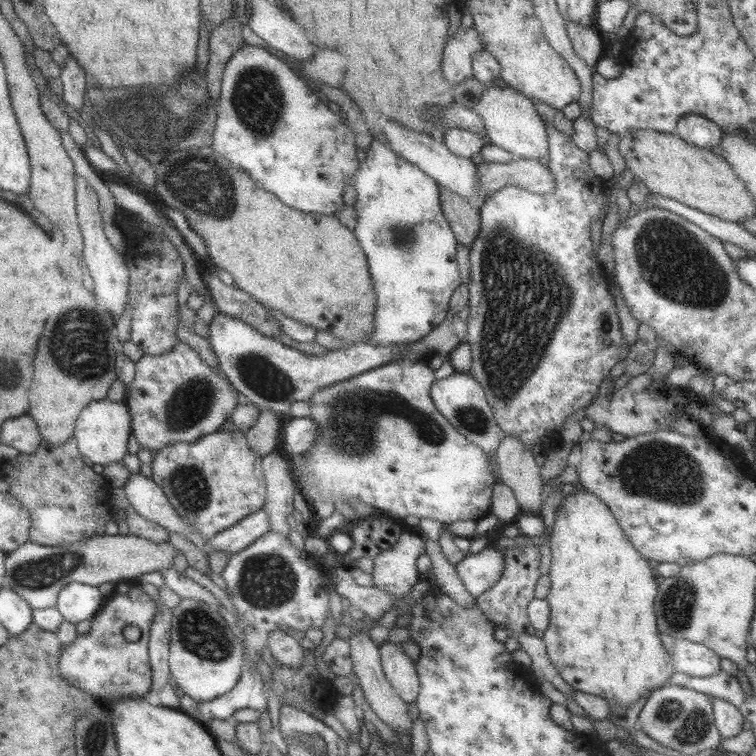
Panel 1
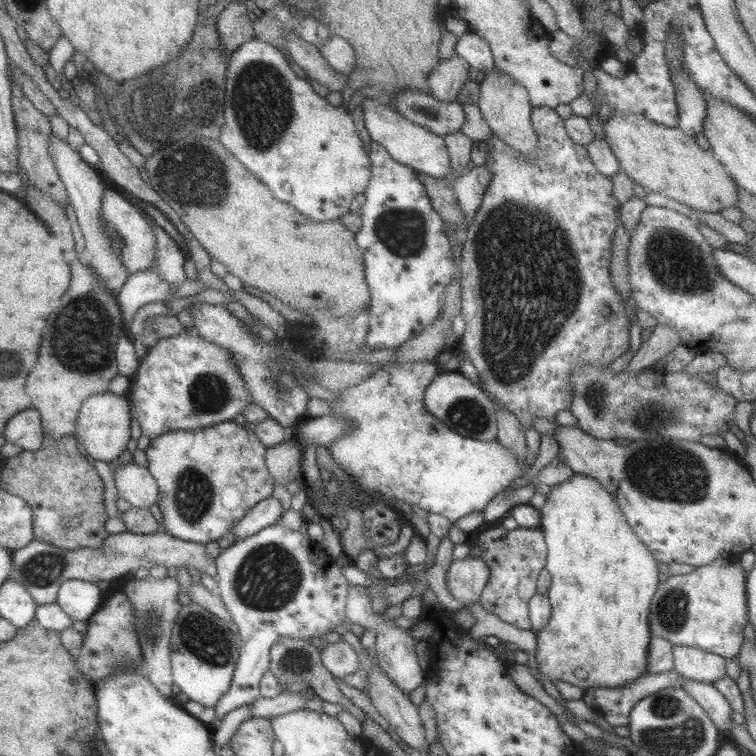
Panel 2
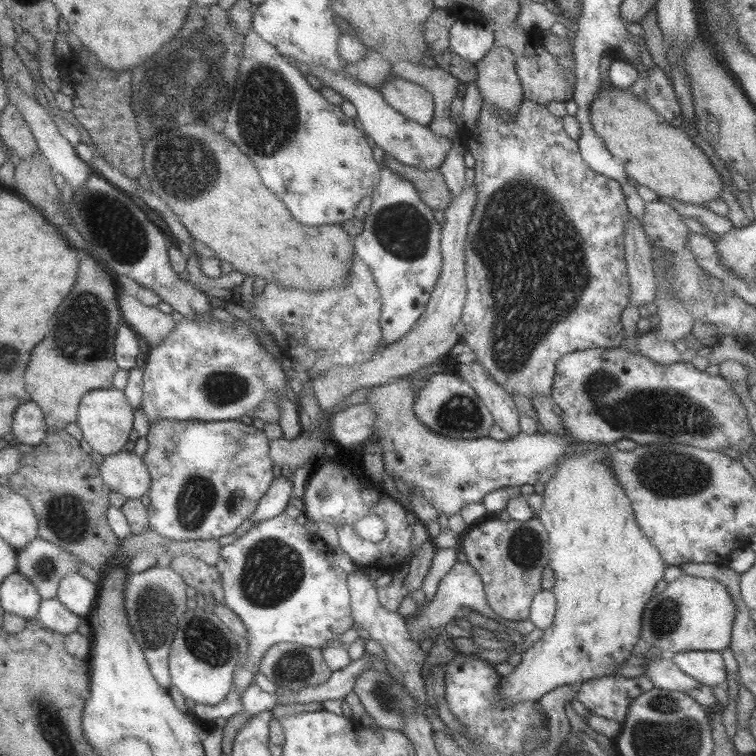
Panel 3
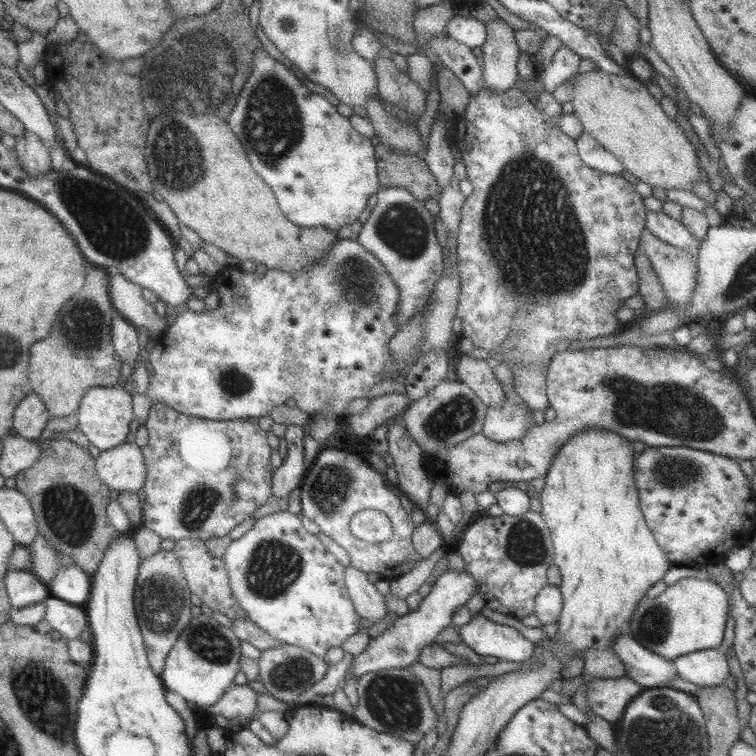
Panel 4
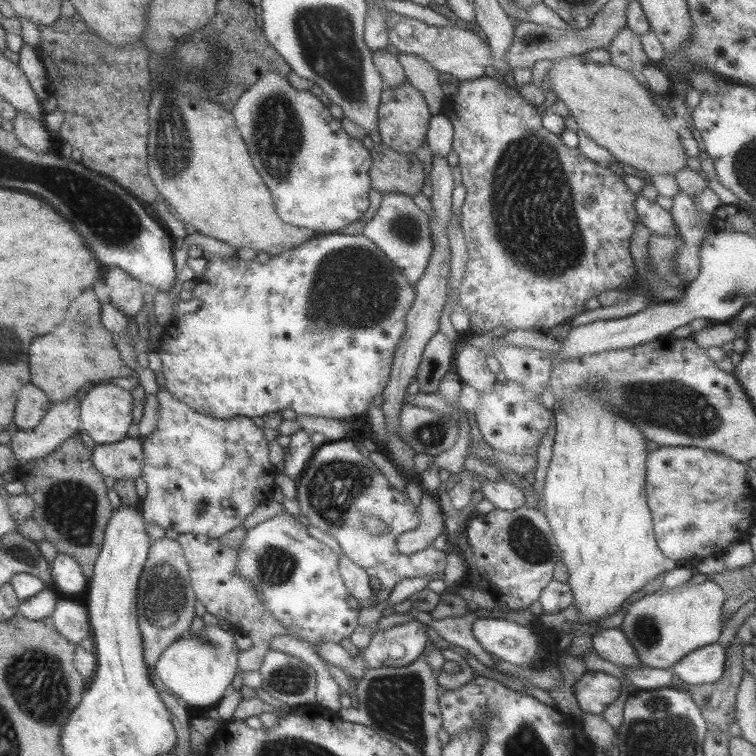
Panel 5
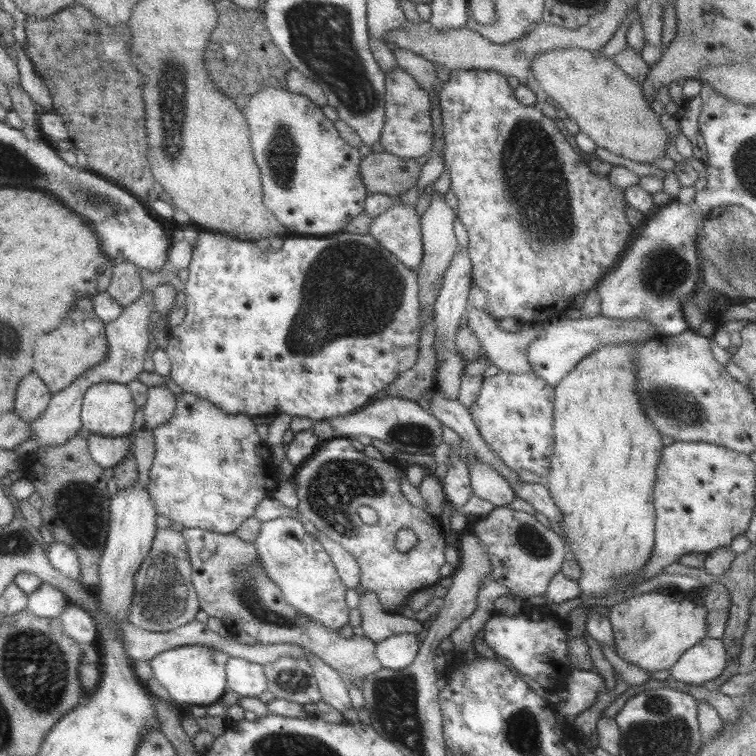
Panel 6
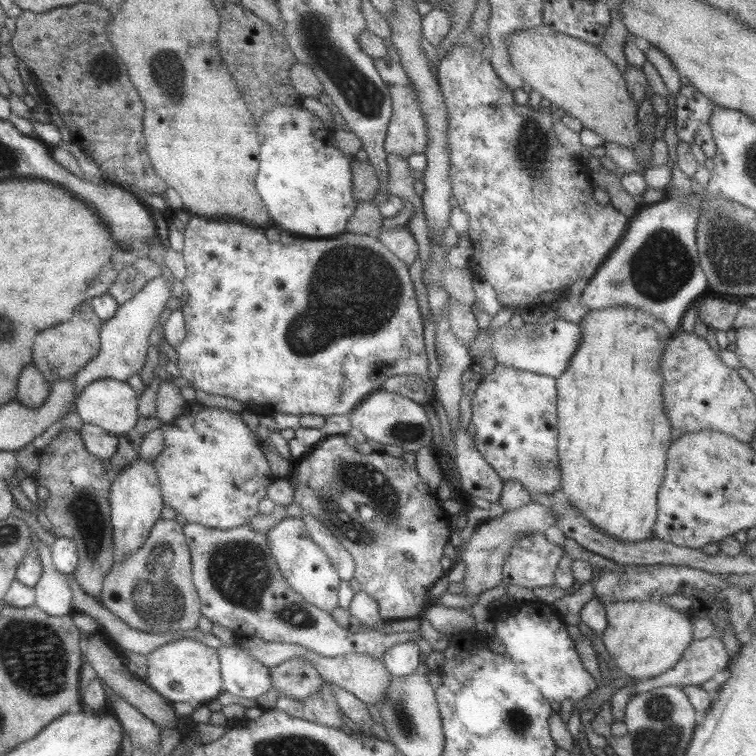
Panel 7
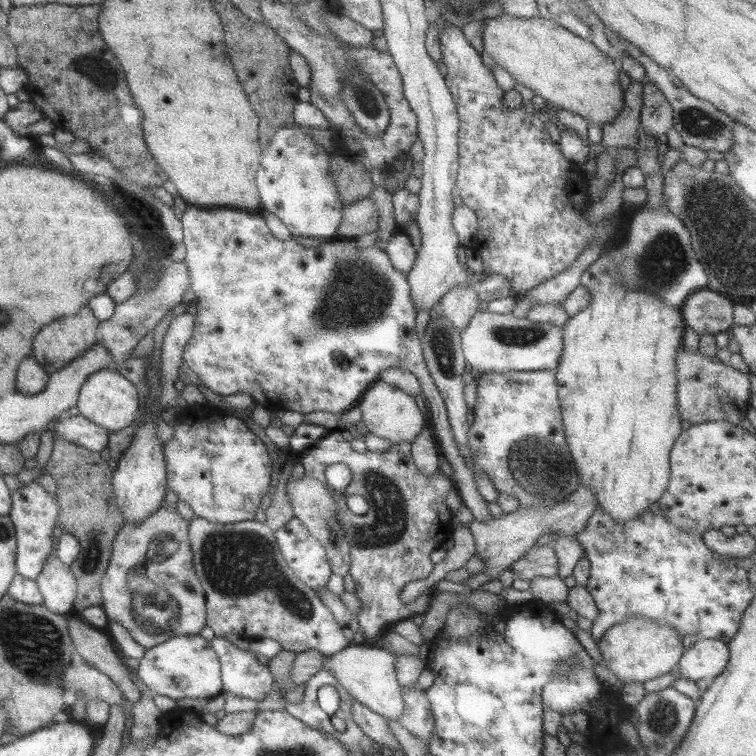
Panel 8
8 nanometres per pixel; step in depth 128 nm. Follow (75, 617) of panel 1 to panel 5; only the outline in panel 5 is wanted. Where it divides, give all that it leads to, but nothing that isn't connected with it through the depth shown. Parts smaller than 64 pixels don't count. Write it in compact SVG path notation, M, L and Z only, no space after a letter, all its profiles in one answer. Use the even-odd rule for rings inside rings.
M57 552L50 566L53 574L53 584L50 586L61 597L77 596L86 590L89 580L85 579L81 567L74 558L63 552Z

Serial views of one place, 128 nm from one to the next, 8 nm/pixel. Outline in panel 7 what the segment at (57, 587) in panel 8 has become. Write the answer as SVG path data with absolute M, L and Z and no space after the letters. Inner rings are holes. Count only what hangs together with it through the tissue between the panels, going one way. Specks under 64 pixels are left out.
M37 541L37 546L39 546L39 562L42 566L42 572L35 586L32 586L35 592L34 605L41 608L45 614L69 614L74 608L67 574L53 566L50 547L41 541Z

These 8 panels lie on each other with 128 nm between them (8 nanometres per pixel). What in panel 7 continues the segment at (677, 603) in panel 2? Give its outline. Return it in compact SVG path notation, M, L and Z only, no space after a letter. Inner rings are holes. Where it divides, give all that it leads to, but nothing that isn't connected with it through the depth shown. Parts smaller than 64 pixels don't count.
M633 600L605 603L606 628L602 633L605 649L622 674L637 681L654 677L672 668L693 641L693 621L663 603Z

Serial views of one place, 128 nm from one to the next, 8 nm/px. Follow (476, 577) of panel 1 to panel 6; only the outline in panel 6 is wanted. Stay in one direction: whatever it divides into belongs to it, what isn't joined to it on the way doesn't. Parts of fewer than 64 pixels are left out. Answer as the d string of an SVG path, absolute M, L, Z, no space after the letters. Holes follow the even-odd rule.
M395 634L375 642L374 654L382 668L402 670L412 664L419 646L417 634Z

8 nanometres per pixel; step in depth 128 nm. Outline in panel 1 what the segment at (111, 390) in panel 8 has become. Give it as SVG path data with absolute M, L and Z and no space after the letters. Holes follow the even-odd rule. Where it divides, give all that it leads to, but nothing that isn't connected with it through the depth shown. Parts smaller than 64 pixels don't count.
M105 397L93 400L81 409L75 420L73 438L82 457L89 459L92 464L104 467L125 456L130 434L130 414L125 401L115 402Z

